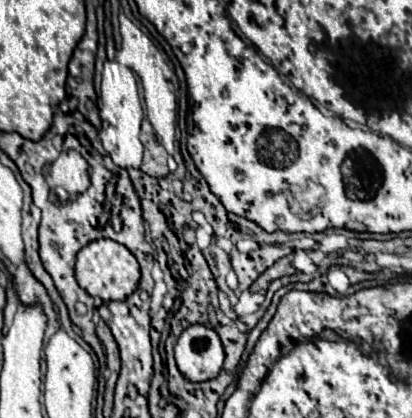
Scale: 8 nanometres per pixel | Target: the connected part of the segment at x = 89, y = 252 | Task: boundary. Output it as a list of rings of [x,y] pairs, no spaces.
[[[96,240],[90,242],[86,248],[82,248],[76,256],[76,280],[78,284],[94,298],[102,298],[104,302],[120,302],[126,300],[136,288],[140,280],[140,266],[138,260],[132,256],[132,252],[114,242],[114,240]]]

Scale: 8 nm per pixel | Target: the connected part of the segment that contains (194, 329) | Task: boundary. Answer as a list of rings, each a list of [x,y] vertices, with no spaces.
[[[194,324],[180,334],[174,354],[178,370],[190,382],[216,378],[224,362],[224,348],[218,334],[202,324]]]

